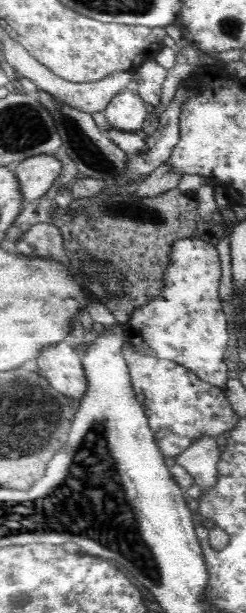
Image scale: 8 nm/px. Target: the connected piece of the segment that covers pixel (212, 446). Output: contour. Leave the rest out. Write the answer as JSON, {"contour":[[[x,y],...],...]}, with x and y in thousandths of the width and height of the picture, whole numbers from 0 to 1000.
{"contour":[[[821,711],[711,747],[715,755],[780,775],[797,791],[829,801],[862,796],[882,785],[898,744],[886,729],[874,711]]]}

